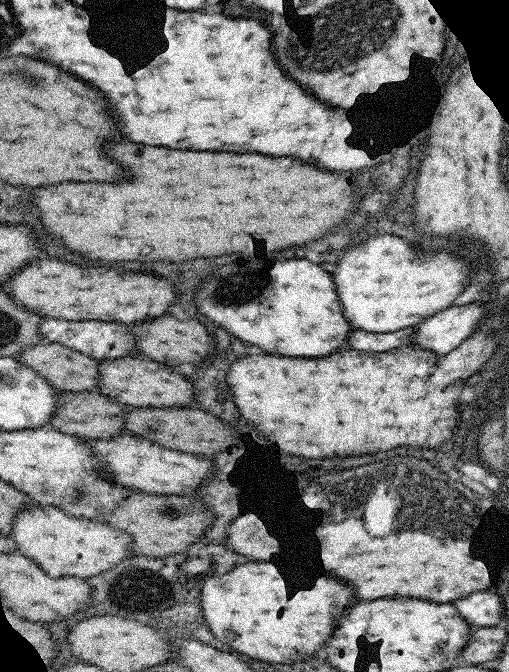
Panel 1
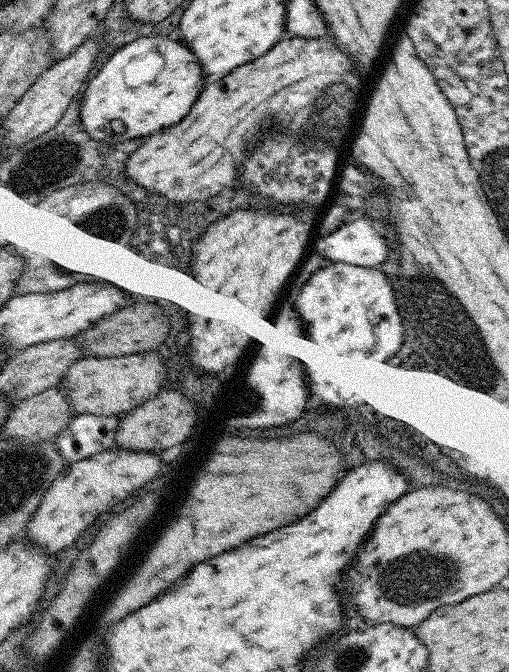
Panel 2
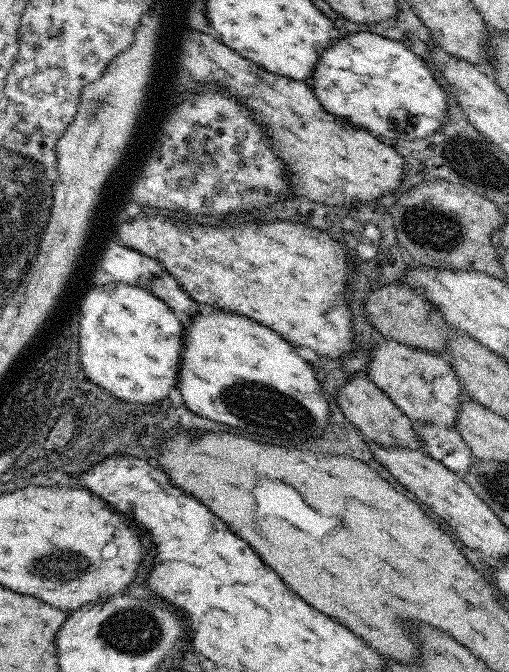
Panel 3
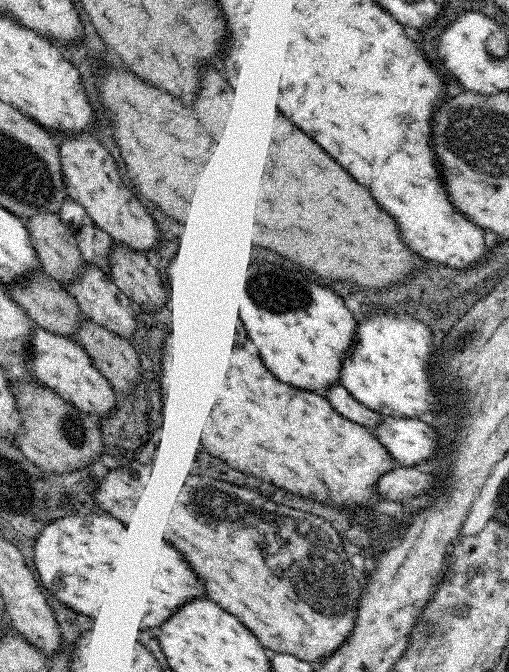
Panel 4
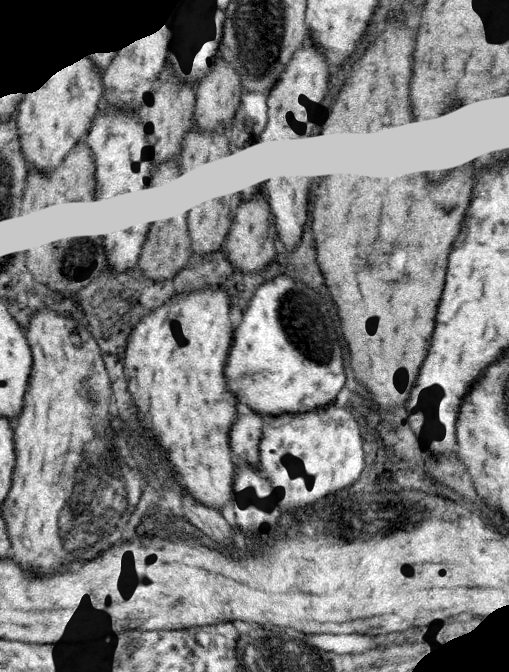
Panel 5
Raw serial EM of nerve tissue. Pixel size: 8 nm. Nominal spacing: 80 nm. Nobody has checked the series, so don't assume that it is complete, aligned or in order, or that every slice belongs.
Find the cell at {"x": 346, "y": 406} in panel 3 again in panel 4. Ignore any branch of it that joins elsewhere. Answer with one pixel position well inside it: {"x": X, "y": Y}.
{"x": 134, "y": 275}

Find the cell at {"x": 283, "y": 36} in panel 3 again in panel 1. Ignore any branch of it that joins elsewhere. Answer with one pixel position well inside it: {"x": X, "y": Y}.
{"x": 388, "y": 639}

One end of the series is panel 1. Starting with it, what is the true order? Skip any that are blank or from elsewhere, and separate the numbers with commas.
1, 4, 5, 2, 3

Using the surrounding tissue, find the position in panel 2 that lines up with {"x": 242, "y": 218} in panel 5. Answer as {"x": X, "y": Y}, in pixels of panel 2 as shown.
{"x": 152, "y": 406}

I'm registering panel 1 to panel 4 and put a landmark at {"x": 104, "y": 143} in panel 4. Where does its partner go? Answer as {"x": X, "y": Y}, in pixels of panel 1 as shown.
{"x": 33, "y": 255}

